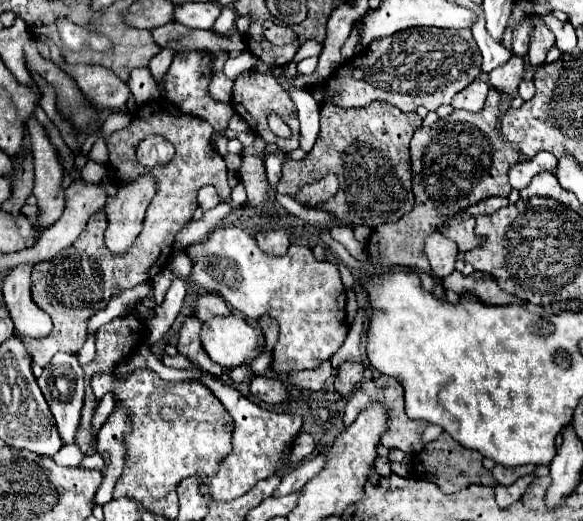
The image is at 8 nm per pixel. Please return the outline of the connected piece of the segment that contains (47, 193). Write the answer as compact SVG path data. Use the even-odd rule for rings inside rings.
M29 117L25 123L31 145L33 145L33 157L35 157L35 197L39 199L39 225L49 227L53 225L65 207L65 189L63 189L63 167L57 157L57 151L49 143L49 137L43 129L43 125Z

